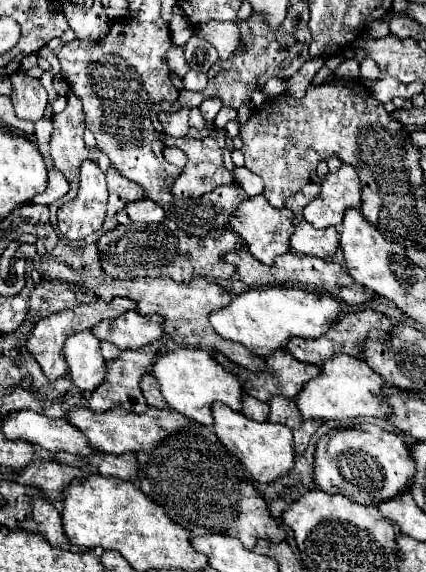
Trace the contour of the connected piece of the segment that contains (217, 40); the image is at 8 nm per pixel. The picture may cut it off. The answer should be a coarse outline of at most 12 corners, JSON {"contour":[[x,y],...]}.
{"contour":[[205,22],[195,36],[211,42],[221,60],[239,44],[235,22]]}

